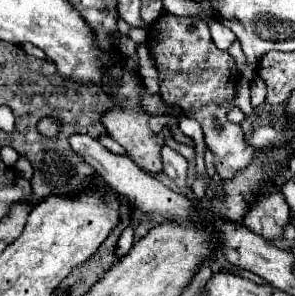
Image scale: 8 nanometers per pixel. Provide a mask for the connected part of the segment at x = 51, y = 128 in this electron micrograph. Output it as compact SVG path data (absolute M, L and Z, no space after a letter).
M42 119L40 125L38 125L38 129L46 137L56 137L56 133L58 133L58 121L56 119Z

